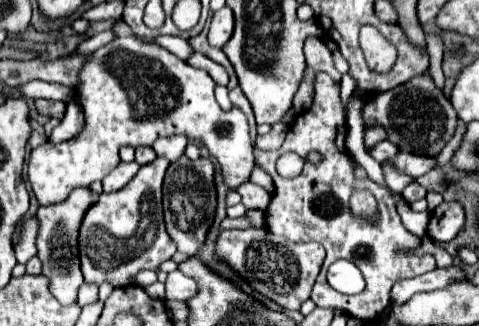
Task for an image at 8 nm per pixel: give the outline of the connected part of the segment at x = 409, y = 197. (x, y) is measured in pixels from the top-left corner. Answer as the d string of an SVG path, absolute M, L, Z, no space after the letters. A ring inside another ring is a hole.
M412 181L412 183L402 191L402 195L404 195L404 199L406 199L408 203L414 203L416 199L426 197L426 189L424 189L418 181Z

